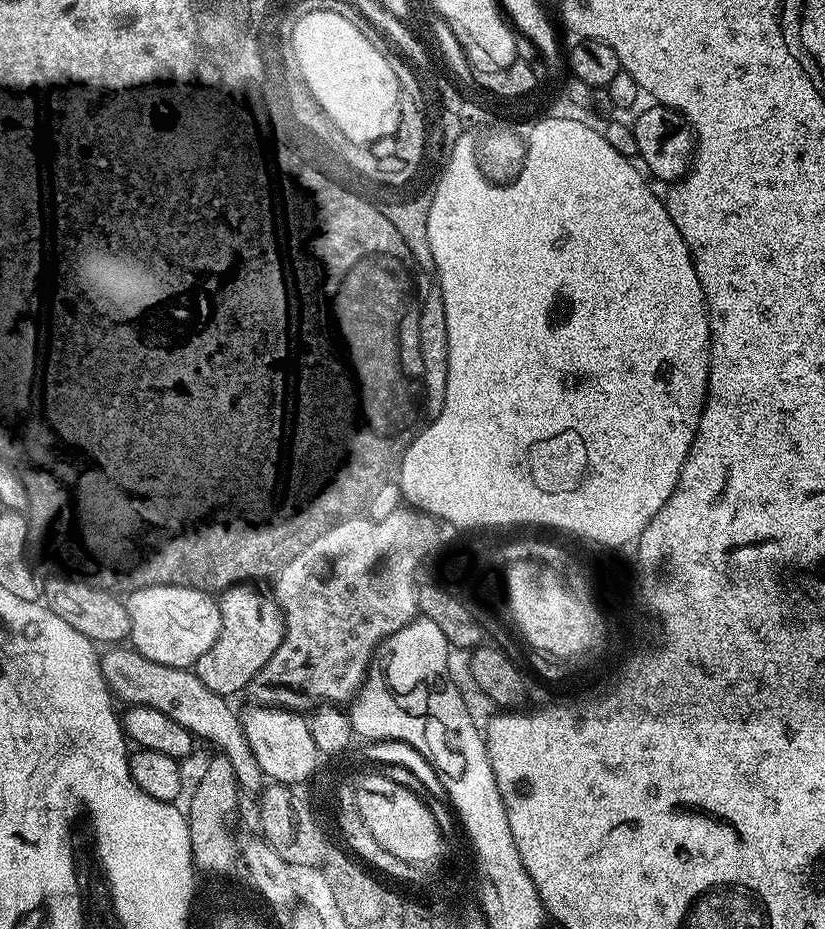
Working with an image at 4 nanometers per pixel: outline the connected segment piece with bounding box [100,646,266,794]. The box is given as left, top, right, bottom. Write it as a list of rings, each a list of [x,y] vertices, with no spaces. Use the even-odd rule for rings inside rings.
[[[112,646],[105,652],[108,653],[100,656],[100,673],[117,701],[125,700],[123,703],[128,706],[162,710],[166,718],[174,718],[174,722],[192,733],[197,741],[209,740],[219,755],[230,758],[236,781],[245,793],[256,794],[265,787],[264,771],[262,766],[258,766],[258,758],[254,758],[254,750],[250,750],[250,742],[246,742],[238,712],[236,716],[235,710],[228,705],[231,703],[225,697],[214,694],[214,690],[209,690],[206,682],[202,682],[202,678],[198,678],[192,668],[162,666],[162,662],[146,658],[131,646]]]

